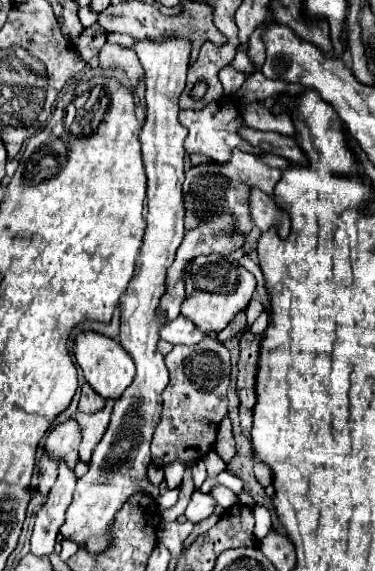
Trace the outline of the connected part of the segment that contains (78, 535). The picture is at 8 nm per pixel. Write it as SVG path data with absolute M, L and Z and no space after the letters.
M126 34L106 35L108 43L130 47L136 51L146 77L146 123L140 133L144 167L148 177L148 209L146 209L146 233L142 243L142 269L134 277L120 297L122 325L120 343L132 355L136 363L136 377L124 395L114 403L112 421L102 441L96 445L90 469L78 479L74 501L66 509L66 521L60 527L60 537L74 541L88 553L98 555L112 545L112 523L120 507L136 491L146 491L148 495L158 495L158 487L150 485L146 479L146 469L150 465L150 441L162 413L162 391L168 385L168 369L164 355L158 353L158 331L162 321L154 317L158 301L164 295L166 269L172 265L178 245L184 237L184 201L182 201L182 181L184 181L184 139L186 127L178 121L178 97L186 85L186 69L190 57L190 43L182 39L166 39L164 43L154 41L134 41Z

